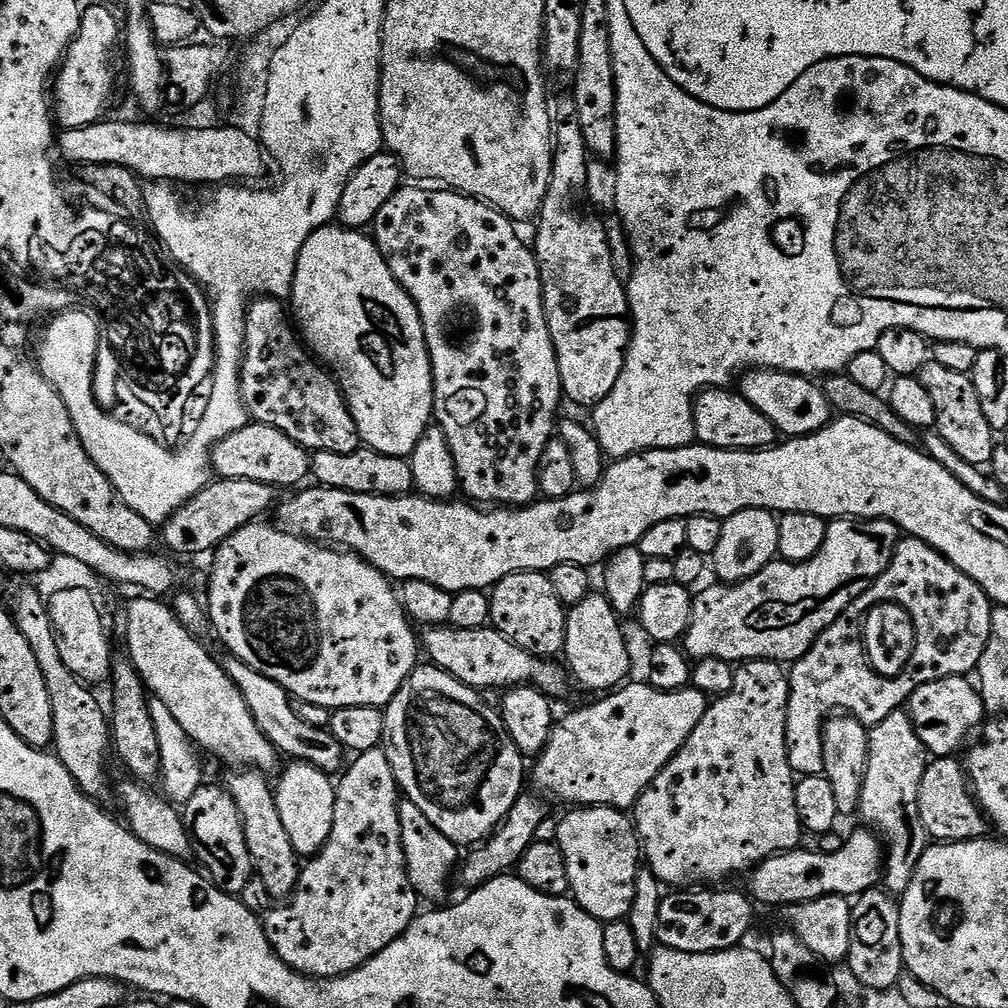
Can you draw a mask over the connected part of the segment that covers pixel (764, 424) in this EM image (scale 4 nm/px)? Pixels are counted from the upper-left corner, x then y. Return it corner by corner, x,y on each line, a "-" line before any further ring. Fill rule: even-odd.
710,388
701,392
692,406
692,413
696,440
713,450
759,452
777,443
778,433
774,422
770,422
766,414
758,414
758,410
754,410
754,406
750,406
750,402
735,391

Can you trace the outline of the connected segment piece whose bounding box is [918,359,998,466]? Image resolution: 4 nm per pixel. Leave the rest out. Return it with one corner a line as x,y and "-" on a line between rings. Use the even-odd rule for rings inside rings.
929,359
926,366
918,373
922,386
934,401
936,415
935,435
940,436
966,462
988,466
992,463
992,455
998,447
997,437
992,431
990,422
986,422
986,414
982,414
982,402
978,402
978,390
974,390
974,382
969,374
957,374
946,366
938,366
938,362

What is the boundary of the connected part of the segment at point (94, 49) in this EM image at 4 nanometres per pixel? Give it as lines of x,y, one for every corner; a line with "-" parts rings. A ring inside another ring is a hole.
92,4
83,9
78,34
64,55
62,67
54,80
54,96
60,99
58,124
61,129
85,128
105,119
104,111
112,100
112,87
116,84
112,55
116,52
116,43
118,46
121,40
121,21
116,21
115,14
106,5

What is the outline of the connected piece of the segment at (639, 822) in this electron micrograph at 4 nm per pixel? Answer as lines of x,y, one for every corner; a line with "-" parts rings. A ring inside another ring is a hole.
749,660
736,668
736,681
730,694
715,697
709,703
706,714
702,714
702,722
694,726
690,738
678,750
676,757
650,782
650,786
636,799
634,805
634,827
636,838
640,841
640,851
646,861
647,871
660,879
661,885
672,890
688,890
693,886
712,886
715,880
724,880
727,876
747,874
756,865
778,852
791,852
802,837
798,806
796,805
796,782
786,750
786,710
788,709
788,672
775,660

